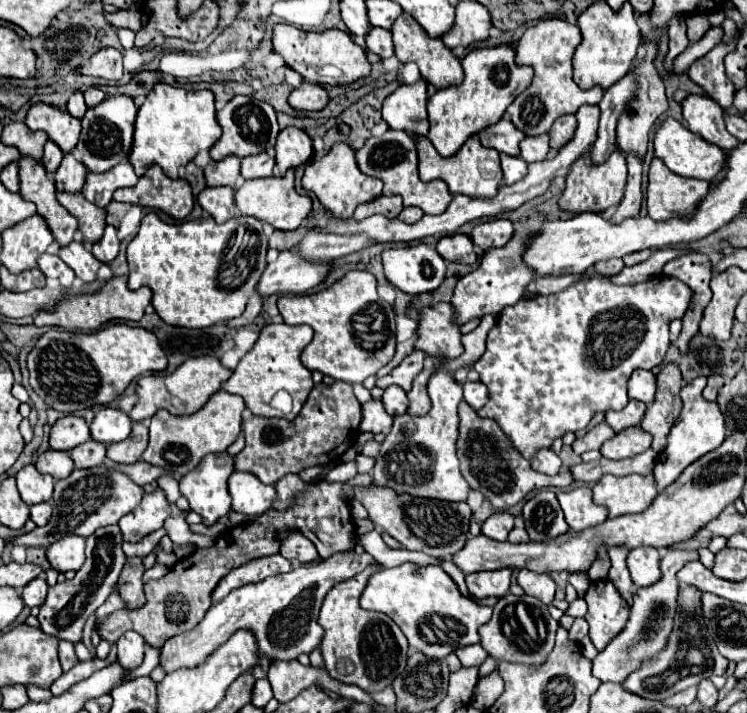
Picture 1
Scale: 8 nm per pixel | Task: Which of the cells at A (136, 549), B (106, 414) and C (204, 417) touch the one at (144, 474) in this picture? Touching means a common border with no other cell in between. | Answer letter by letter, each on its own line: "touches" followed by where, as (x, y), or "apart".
A: apart
B: apart
C: touches (158, 466)

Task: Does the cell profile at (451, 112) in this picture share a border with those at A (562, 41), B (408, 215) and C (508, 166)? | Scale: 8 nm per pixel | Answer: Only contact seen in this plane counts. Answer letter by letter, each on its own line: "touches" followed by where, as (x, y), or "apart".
A: touches (530, 82)
B: apart
C: apart

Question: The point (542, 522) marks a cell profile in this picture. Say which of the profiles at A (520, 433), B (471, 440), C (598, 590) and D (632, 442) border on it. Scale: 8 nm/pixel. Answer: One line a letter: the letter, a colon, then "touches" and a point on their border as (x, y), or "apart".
A: apart
B: touches (545, 488)
C: apart
D: apart

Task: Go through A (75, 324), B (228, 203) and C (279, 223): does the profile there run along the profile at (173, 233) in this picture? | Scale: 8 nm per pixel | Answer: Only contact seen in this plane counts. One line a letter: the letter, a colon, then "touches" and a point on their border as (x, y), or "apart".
A: touches (138, 288)
B: touches (217, 221)
C: touches (250, 216)

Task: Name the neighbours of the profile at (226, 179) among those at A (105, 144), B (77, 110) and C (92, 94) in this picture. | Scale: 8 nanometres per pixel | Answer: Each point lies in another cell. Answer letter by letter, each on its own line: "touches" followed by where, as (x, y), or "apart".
A: apart
B: apart
C: apart

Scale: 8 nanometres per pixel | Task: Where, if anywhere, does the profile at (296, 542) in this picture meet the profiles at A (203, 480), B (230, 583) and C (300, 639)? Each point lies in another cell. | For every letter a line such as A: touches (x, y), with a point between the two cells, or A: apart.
A: apart
B: touches (286, 558)
C: touches (303, 564)

